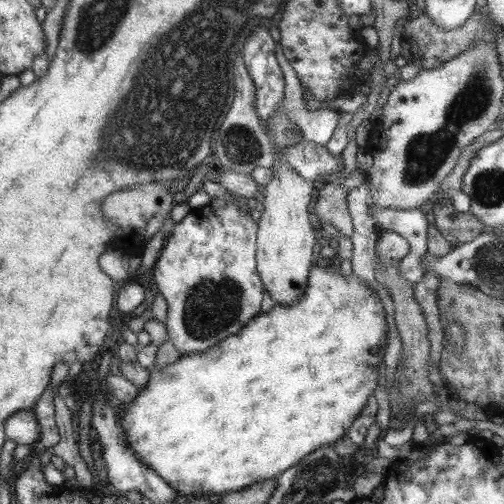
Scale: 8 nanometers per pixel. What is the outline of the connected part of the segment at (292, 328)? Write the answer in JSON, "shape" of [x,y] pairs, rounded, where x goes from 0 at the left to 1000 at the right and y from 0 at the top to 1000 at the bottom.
{"shape":[[[637,520],[627,532],[619,532],[615,554],[609,563],[609,577],[603,587],[595,591],[583,605],[556,607],[548,605],[544,611],[536,613],[532,621],[524,621],[524,627],[506,627],[488,649],[482,651],[472,663],[460,665],[440,679],[427,683],[425,688],[413,688],[409,696],[373,700],[371,704],[359,704],[359,708],[343,718],[337,726],[325,730],[300,730],[298,754],[292,758],[288,768],[282,768],[272,778],[268,794],[254,800],[250,806],[238,806],[238,825],[242,827],[244,849],[250,851],[252,873],[258,875],[260,889],[266,891],[270,903],[276,903],[276,913],[282,913],[286,921],[292,921],[294,929],[300,929],[306,937],[313,937],[341,968],[347,968],[359,982],[367,984],[389,984],[389,982],[417,982],[435,984],[440,978],[480,974],[488,966],[496,966],[498,960],[516,958],[524,952],[546,950],[554,940],[560,940],[565,933],[571,933],[579,923],[599,913],[603,905],[611,905],[611,899],[623,897],[629,889],[643,883],[659,883],[671,871],[679,871],[683,863],[688,861],[696,841],[714,825],[718,810],[726,806],[728,794],[734,786],[742,782],[744,770],[750,766],[752,750],[752,714],[758,712],[758,702],[762,702],[766,681],[766,661],[770,649],[766,643],[766,633],[762,627],[762,615],[754,591],[746,585],[748,575],[732,571],[720,556],[714,556],[710,548],[698,544],[692,550],[681,550],[677,542],[663,544],[655,538],[649,522]]]}

